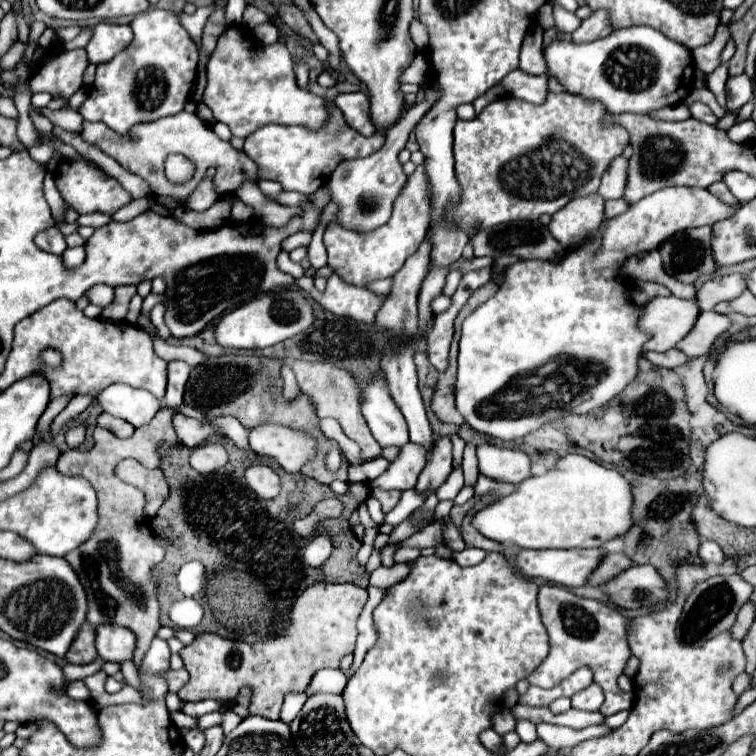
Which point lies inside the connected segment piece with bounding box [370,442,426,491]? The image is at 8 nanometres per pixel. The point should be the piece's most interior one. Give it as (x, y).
(403, 473)

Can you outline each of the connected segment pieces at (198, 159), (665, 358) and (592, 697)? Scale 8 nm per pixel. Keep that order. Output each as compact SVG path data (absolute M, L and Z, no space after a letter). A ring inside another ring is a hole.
M178 112L176 116L168 116L164 120L138 124L130 130L128 136L118 136L106 124L100 124L100 122L96 122L96 124L84 122L82 138L90 144L96 144L100 150L104 150L108 156L112 156L128 172L144 178L150 184L152 194L156 198L170 196L180 202L186 200L196 190L196 186L202 182L202 178L206 176L206 170L210 166L216 166L216 176L212 178L212 184L214 184L214 190L218 196L234 194L240 188L240 184L246 180L250 180L254 184L258 184L258 180L260 180L258 168L252 158L248 158L242 150L232 148L230 142L220 140L208 124L204 124L196 114L190 114L190 112ZM174 152L184 154L186 158L190 158L196 164L196 176L184 186L174 186L164 176L164 160L168 154L174 154Z
M672 348L668 352L646 352L646 358L662 368L678 368L688 362L688 356L678 348Z
M592 684L586 690L572 696L572 708L576 710L598 710L602 702L604 702L604 694L600 692L598 684Z

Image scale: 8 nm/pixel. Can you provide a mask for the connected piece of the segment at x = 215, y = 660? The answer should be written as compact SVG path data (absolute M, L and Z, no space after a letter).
M314 584L302 592L302 596L296 600L292 612L290 612L290 626L284 636L278 636L274 640L260 640L256 644L246 644L238 640L228 640L218 634L198 634L196 642L186 646L180 656L184 660L184 666L188 668L190 680L180 688L178 696L182 702L196 702L196 700L222 700L230 702L238 696L240 688L250 688L250 714L260 714L270 720L280 718L280 708L284 702L284 696L288 692L304 692L310 684L312 676L322 668L338 668L340 660L346 654L354 652L356 642L356 620L362 612L364 604L368 600L368 592L356 584Z

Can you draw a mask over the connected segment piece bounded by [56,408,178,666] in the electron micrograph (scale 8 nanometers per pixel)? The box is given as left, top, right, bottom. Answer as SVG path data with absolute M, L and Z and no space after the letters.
M162 408L152 420L152 424L136 428L134 436L130 438L118 438L104 428L96 428L94 446L90 450L66 450L56 462L56 470L60 474L82 476L96 490L100 522L90 540L86 540L80 548L64 556L86 588L90 606L88 622L92 626L120 624L130 628L138 636L138 648L134 652L136 666L142 666L142 658L160 628L160 604L156 598L158 586L154 582L152 570L164 560L170 542L154 536L150 518L144 514L144 494L138 488L118 480L118 476L114 474L114 466L124 458L134 458L145 467L159 468L162 460L160 446L178 444L178 436L172 426L174 414L176 410Z

